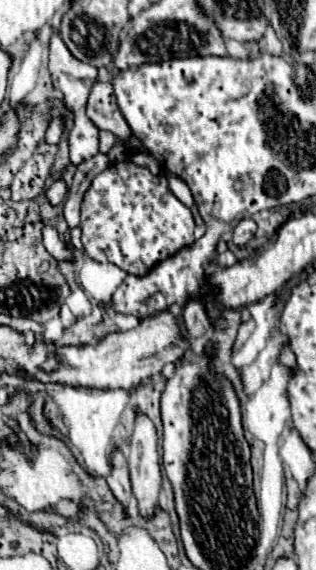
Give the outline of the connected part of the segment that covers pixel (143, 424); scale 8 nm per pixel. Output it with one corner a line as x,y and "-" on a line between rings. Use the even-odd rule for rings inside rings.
136,413
134,433
128,445
128,467
140,515
150,517
158,509
158,491
162,477
156,427
144,413

